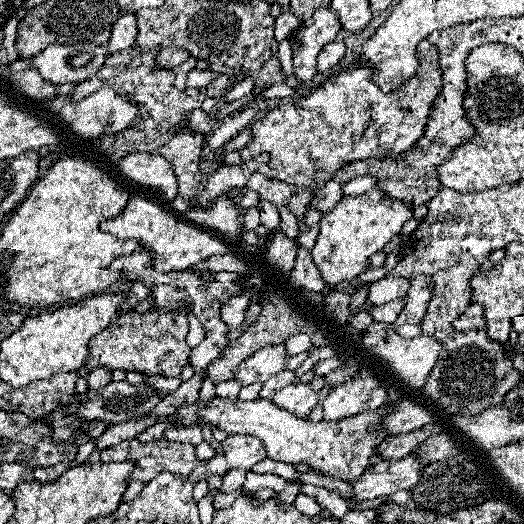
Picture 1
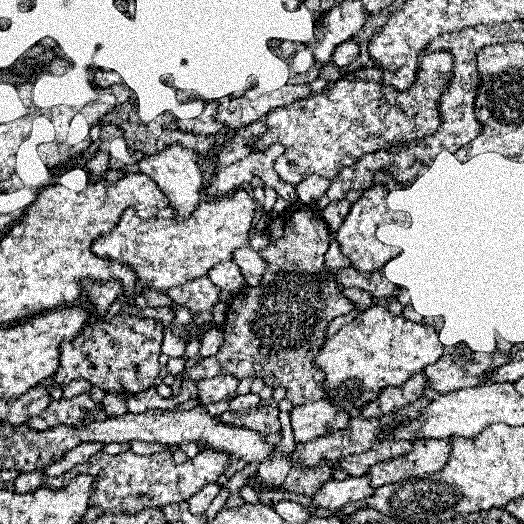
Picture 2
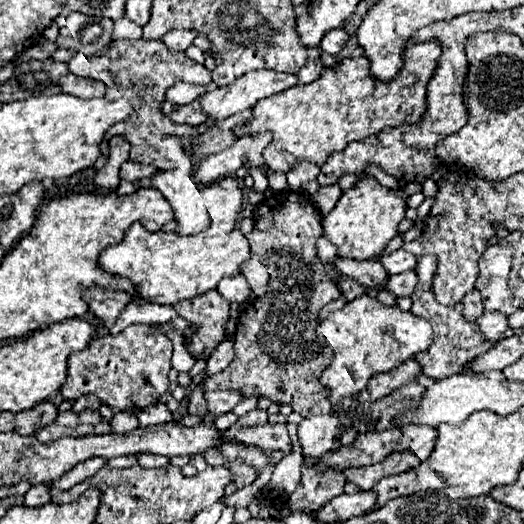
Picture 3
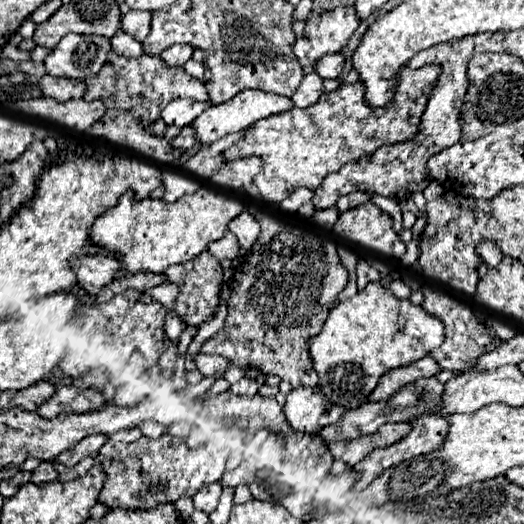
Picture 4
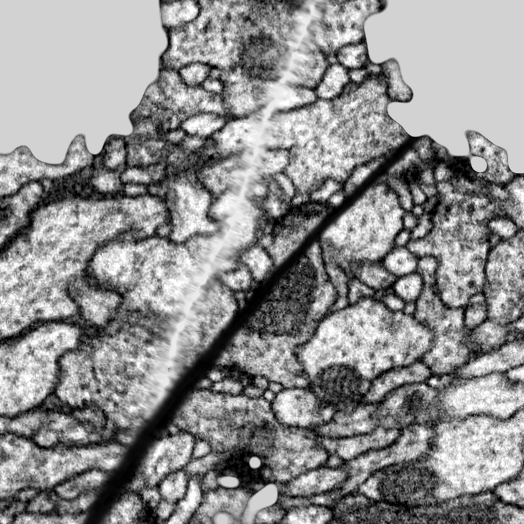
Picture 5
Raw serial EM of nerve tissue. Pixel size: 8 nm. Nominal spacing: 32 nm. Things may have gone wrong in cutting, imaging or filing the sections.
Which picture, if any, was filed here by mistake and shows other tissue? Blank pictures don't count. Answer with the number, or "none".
none

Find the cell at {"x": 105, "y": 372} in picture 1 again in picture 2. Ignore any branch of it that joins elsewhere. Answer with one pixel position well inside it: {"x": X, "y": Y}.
{"x": 77, "y": 387}

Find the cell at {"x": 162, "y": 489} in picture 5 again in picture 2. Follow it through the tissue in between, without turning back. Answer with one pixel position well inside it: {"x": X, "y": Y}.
{"x": 197, "y": 505}

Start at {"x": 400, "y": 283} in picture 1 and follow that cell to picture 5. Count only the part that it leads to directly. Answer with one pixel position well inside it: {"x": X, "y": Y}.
{"x": 401, "y": 264}

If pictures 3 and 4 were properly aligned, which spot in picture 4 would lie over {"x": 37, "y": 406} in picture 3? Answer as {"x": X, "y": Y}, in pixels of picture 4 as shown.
{"x": 38, "y": 383}

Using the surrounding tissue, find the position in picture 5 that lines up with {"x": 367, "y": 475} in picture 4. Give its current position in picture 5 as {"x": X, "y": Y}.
{"x": 361, "y": 472}

